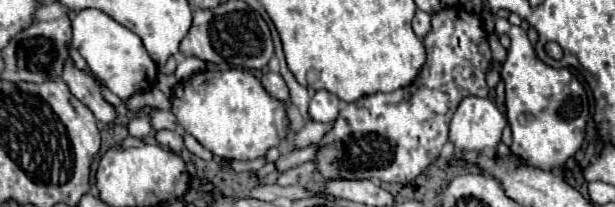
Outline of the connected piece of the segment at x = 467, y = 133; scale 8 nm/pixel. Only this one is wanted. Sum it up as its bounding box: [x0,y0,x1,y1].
[450,97,506,151]

